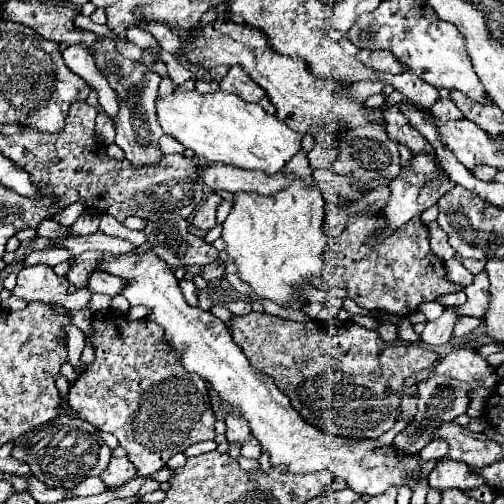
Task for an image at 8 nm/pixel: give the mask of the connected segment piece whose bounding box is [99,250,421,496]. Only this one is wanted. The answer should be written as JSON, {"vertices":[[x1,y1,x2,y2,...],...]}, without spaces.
{"vertices":[[135,250,127,252,127,254,111,254,111,252,99,252,103,256,101,264,99,264,99,270,107,272,107,274,113,274,113,276,119,276,121,280,125,280,125,288,121,290,121,294,133,304,143,304,147,306,151,312,145,320,153,320,155,324,159,324,165,332,165,342,175,350,175,352,181,352,179,360,181,364,185,366,187,372,195,372,199,374,205,382,209,382,213,386,213,390,219,394,219,398,231,406,233,410,239,412,239,418,247,420,249,428,251,428,251,434,259,440,261,444,261,452,269,456,271,464,273,466,285,466,289,474,309,474,309,472,321,472,321,470,331,470,335,476,343,478,347,482,347,486,359,494,365,494,365,496,377,496,377,494,383,494,389,486,409,486,411,490,415,488,415,480,421,476,421,470,419,470,419,462,421,458,419,456,413,456,413,458,405,458,403,454,399,454,393,446,385,446,381,444,379,438,373,438,373,440,355,440,355,438,341,438,341,436,329,436,325,434,321,428,317,426,311,426,307,424,301,414,289,404,289,398,273,384,273,380,255,370,251,366,251,362,247,360,247,356,237,348,237,344,233,342,233,336,229,334,227,326,215,318,211,312,205,312,201,308,193,308,189,306,185,300,183,300,183,294,181,294,181,288,179,288,179,280,173,276,173,272,167,268,165,260,157,258,151,250,143,252,143,254,137,254]]}

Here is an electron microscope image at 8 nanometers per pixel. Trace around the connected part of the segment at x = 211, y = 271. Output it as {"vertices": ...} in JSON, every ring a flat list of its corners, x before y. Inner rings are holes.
{"vertices":[[215,260,215,262,211,262,209,266,205,266,205,270,203,270,201,276,203,276,207,282,217,280,217,278,223,278,223,276,225,276,225,268,221,266,221,260]]}

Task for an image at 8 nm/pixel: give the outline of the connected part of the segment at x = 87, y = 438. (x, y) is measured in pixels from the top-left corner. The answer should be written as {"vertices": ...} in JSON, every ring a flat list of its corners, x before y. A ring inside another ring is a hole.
{"vertices":[[61,416,57,420,51,420,49,424,41,424,41,428,33,428,33,432,27,432,25,436,19,436,13,442,13,456,17,460,27,462,31,466,31,474,37,480,61,488,73,488,89,476,101,476,101,472,107,470,111,458,111,448,99,438,95,426,69,416]]}

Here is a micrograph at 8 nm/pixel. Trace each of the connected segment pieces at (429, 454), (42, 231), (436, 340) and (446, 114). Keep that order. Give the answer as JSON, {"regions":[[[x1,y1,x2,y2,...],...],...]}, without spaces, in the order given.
{"regions":[[[433,438,421,452,419,452,419,456,423,458,423,460,439,460,441,456,447,456,447,444,443,442,443,440,437,440,437,438]],[[45,218,37,224,35,228,37,236,47,236,47,238,61,238,61,236,67,236,67,228,61,226,59,222,51,220,51,218]],[[447,306,447,308,443,310,443,314,441,314,437,320,427,322,425,330,421,332,421,342,429,344,429,346,445,344,445,342,451,338,457,320,459,320,457,308,455,308,455,306]],[[441,98,433,108,431,108,431,112,433,112,433,116,435,116,435,120,439,122,439,124,445,124,445,122,449,122,449,120,463,120,465,116,459,112,459,108,449,100,449,98]]]}

